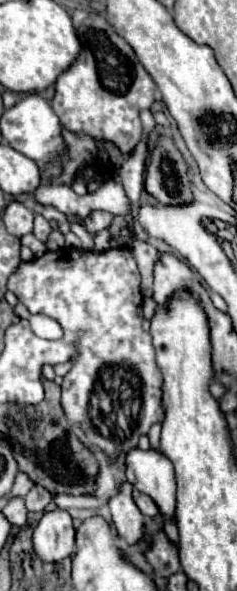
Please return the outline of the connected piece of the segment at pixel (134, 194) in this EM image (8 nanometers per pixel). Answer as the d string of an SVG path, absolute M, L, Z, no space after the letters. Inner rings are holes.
M140 141L136 145L136 151L122 163L118 175L122 179L122 185L126 189L126 195L130 199L130 205L138 203L142 193L142 179L144 179L144 161L146 161L146 143Z

